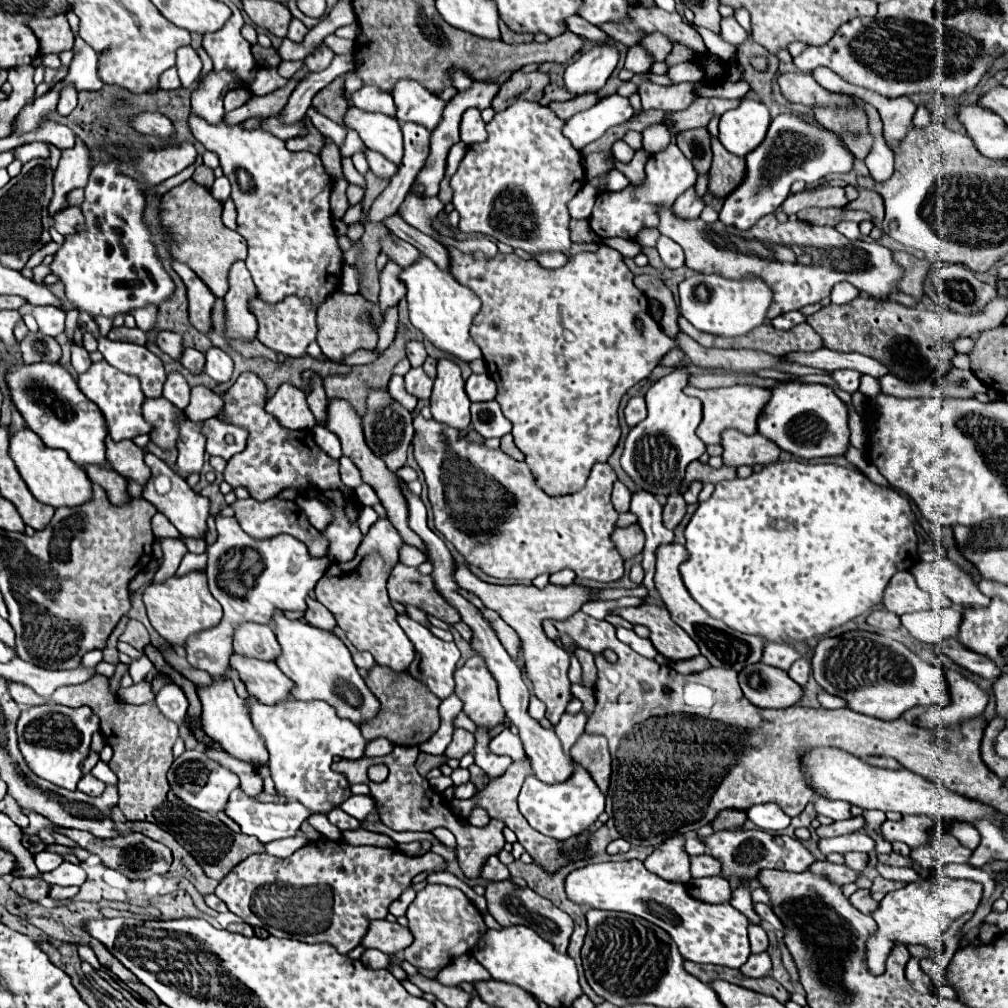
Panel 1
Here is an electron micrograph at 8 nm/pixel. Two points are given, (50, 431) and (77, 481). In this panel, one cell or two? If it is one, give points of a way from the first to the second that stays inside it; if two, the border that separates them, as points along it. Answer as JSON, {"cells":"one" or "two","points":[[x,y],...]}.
{"cells":"two","points":[[27,427],[42,438],[50,448],[65,450],[68,452],[72,462],[84,467]]}

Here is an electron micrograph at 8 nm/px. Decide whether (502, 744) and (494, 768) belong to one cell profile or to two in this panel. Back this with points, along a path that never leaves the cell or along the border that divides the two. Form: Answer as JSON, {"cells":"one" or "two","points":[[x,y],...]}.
{"cells":"two","points":[[491,738],[489,743],[489,749],[494,754],[509,756],[513,760],[513,763]]}

